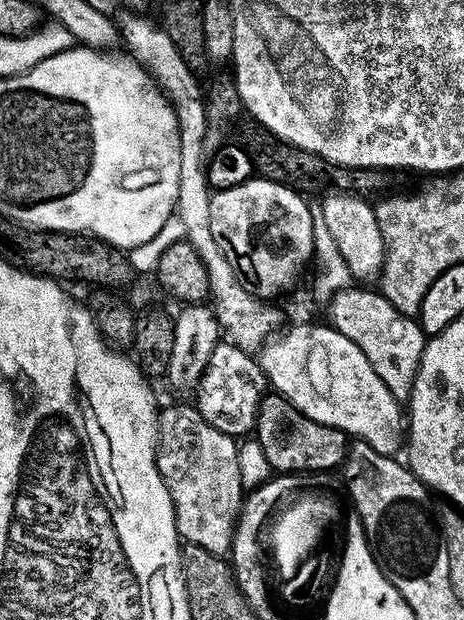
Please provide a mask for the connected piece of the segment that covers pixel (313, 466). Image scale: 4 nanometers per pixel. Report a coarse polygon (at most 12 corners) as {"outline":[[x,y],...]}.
{"outline":[[267,394],[256,443],[275,473],[326,474],[348,437]]}

